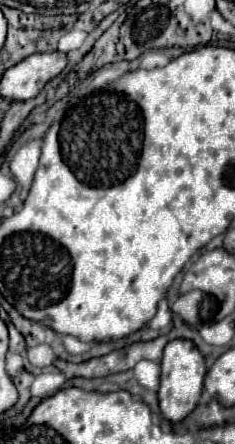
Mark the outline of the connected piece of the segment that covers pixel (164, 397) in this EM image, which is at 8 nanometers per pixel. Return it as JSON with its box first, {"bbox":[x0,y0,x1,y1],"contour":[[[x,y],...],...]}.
{"bbox":[158,339,206,423],"contour":[[[174,339],[166,345],[164,357],[162,357],[162,379],[158,389],[158,401],[160,401],[160,411],[164,419],[168,419],[170,423],[180,423],[194,411],[202,395],[204,375],[206,375],[204,357],[192,341]]]}

